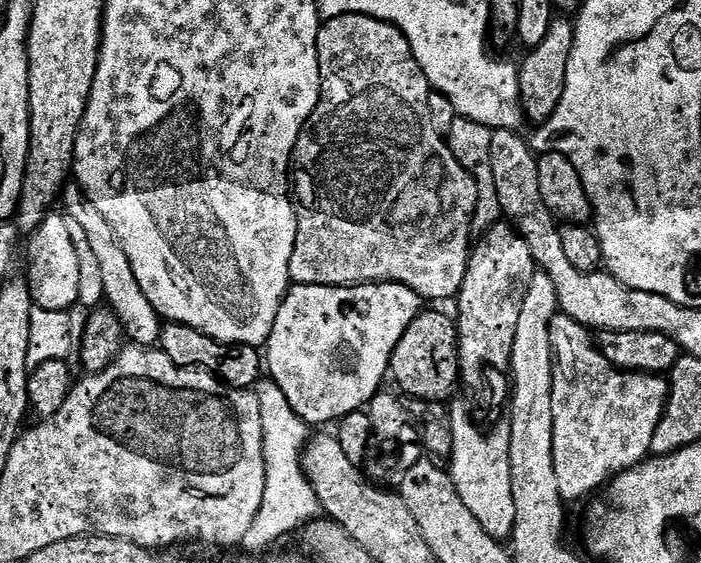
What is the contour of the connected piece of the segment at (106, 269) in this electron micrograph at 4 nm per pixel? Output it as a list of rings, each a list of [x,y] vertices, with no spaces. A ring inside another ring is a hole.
[[[67,189],[64,194],[64,202],[67,202],[70,210],[69,215],[78,221],[78,226],[85,230],[88,236],[88,242],[100,262],[98,272],[102,277],[102,287],[107,301],[113,306],[117,316],[120,317],[124,325],[124,331],[127,337],[139,347],[155,347],[163,335],[163,321],[157,314],[156,308],[146,298],[136,275],[133,272],[132,263],[126,257],[125,250],[116,239],[115,233],[107,224],[105,217],[100,215],[99,209],[88,203],[85,199],[80,200],[74,191]]]

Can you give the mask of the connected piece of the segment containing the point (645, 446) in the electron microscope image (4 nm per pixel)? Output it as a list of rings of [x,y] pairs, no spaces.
[[[557,314],[553,318],[549,338],[552,354],[560,354],[559,358],[566,360],[564,366],[568,366],[564,372],[558,372],[558,378],[552,378],[552,400],[558,400],[558,406],[564,408],[562,402],[568,398],[570,404],[574,392],[578,432],[592,432],[592,454],[600,458],[596,464],[602,464],[604,458],[604,470],[592,470],[592,476],[606,474],[602,486],[607,485],[617,472],[649,459],[654,430],[658,430],[668,405],[669,381],[660,374],[629,372],[615,367],[600,352],[593,333],[566,315]]]

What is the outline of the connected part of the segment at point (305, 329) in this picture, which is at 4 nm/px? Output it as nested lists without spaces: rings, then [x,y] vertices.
[[[377,282],[375,284],[354,284],[350,288],[322,286],[321,284],[292,284],[288,289],[288,293],[284,296],[282,306],[278,310],[278,318],[274,318],[274,330],[270,334],[266,345],[266,368],[270,373],[270,379],[280,387],[282,394],[286,394],[286,402],[290,402],[292,409],[309,426],[328,424],[331,420],[333,422],[339,422],[344,419],[346,414],[361,411],[381,391],[382,385],[380,383],[383,382],[384,375],[389,375],[392,367],[392,356],[396,353],[396,347],[400,339],[404,337],[409,326],[422,311],[422,305],[420,303],[422,303],[422,297],[419,293],[415,292],[412,288],[407,288],[405,284]]]

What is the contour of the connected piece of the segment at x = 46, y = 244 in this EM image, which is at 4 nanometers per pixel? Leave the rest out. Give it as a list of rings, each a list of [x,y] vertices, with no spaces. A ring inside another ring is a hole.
[[[67,215],[45,216],[36,230],[33,239],[32,254],[35,257],[36,280],[34,279],[34,300],[48,312],[64,312],[67,308],[80,304],[80,288],[86,267],[80,261],[80,248],[76,245],[76,236],[72,233],[74,224]]]

